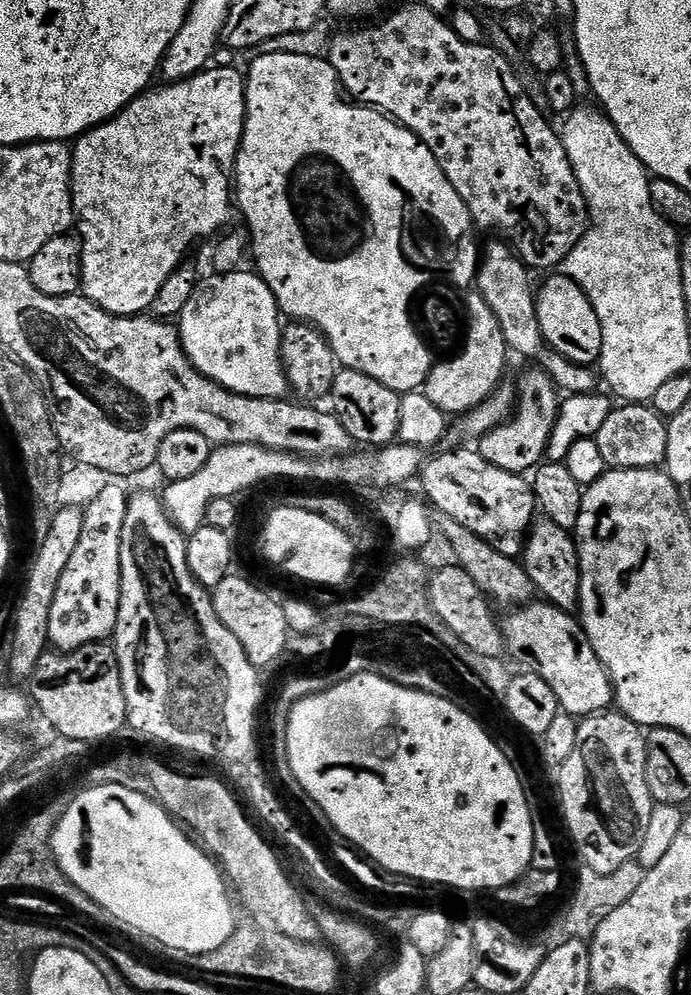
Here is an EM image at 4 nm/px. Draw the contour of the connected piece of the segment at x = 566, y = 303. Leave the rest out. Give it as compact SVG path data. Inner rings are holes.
M563 274L552 276L536 292L536 309L542 334L548 345L558 354L570 358L575 364L595 365L602 354L602 322L594 312L590 298L570 277Z

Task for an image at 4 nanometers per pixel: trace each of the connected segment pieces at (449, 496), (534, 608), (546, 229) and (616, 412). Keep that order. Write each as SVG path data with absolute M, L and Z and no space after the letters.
M479 451L472 452L444 452L425 463L419 477L419 483L424 483L423 495L427 503L440 516L454 518L454 522L462 522L466 530L474 530L476 536L480 536L490 546L502 550L502 554L519 557L524 550L524 541L534 523L537 515L536 495L532 493L531 483L523 475L506 470L498 470L486 458L480 456Z
M547 602L525 604L503 617L504 646L507 655L513 656L525 669L537 672L554 690L560 711L568 716L583 718L609 711L614 704L612 682L602 666L594 646L590 646L584 625L571 612L563 612Z
M423 3L408 4L405 8L400 8L397 12L389 11L384 21L380 25L372 24L369 28L356 28L353 32L340 32L331 37L326 59L336 72L336 79L339 80L341 89L357 105L365 108L375 108L384 113L385 116L401 124L417 136L434 154L438 166L442 166L442 174L458 190L462 202L472 215L472 223L477 229L485 228L488 232L501 232L503 239L514 249L517 256L528 265L529 269L552 268L560 266L567 255L574 250L577 242L583 238L584 232L588 228L588 208L579 188L578 179L576 179L574 170L571 168L570 158L564 149L564 141L550 125L544 121L542 113L536 109L534 101L528 97L528 92L522 85L516 81L518 76L517 69L506 62L506 58L495 48L487 43L471 44L463 41L452 28L447 19L435 16L430 9L424 7Z
M624 402L613 407L606 422L602 422L602 430L598 430L595 440L598 442L598 450L602 454L605 465L609 469L660 468L666 461L668 425L665 417L661 416L655 407L644 402Z

